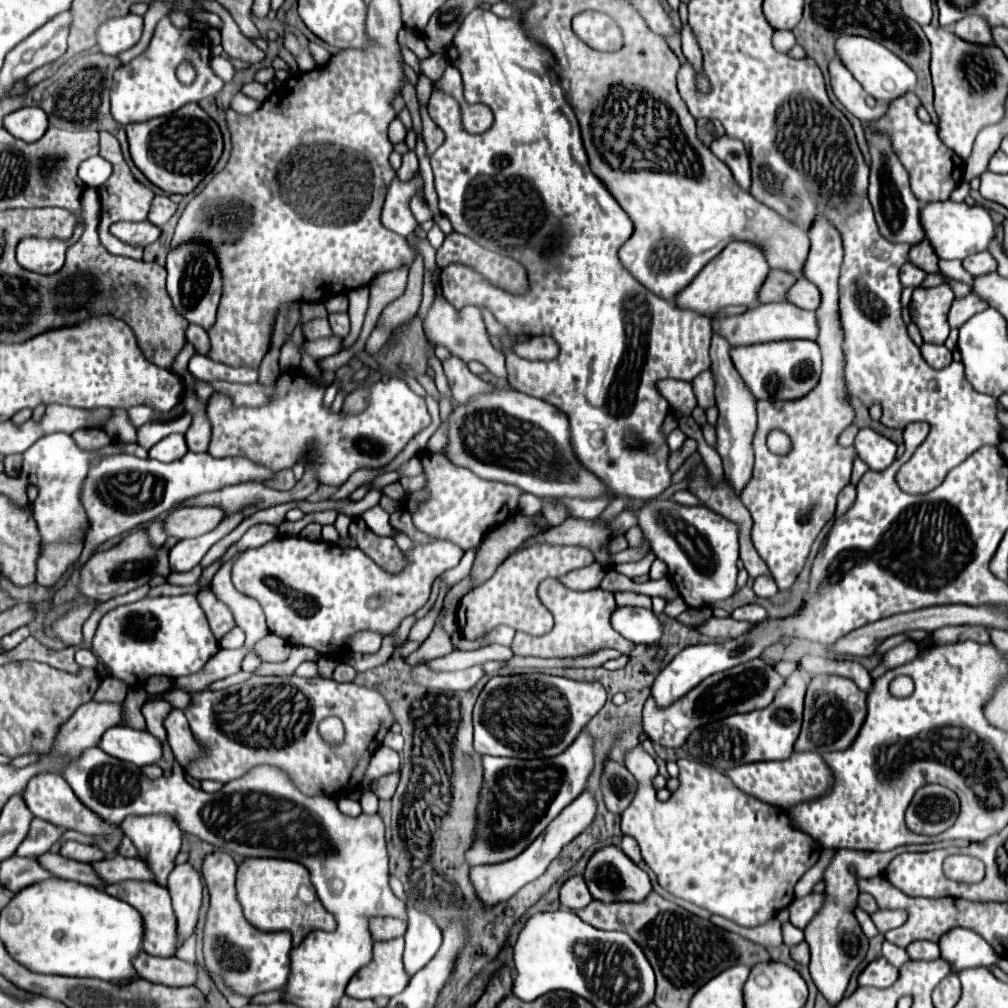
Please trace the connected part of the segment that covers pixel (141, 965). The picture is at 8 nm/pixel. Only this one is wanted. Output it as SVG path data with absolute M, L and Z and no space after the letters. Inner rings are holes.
M142 952L134 960L134 970L140 978L164 986L190 986L196 982L196 966L178 960L176 956L150 956Z

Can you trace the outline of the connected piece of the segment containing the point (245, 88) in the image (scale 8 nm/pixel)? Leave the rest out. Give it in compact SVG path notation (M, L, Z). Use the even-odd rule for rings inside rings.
M256 81L249 82L242 86L241 92L259 102L264 102L271 92L267 90L264 84L258 83Z

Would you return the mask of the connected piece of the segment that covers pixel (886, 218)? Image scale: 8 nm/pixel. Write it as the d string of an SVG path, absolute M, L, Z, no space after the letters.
M868 134L868 146L872 154L872 168L870 168L870 188L868 198L874 208L876 224L886 240L892 240L894 244L920 244L924 240L924 230L920 226L920 202L910 190L908 174L904 166L900 164L898 156L892 152L890 140L886 136L874 136Z

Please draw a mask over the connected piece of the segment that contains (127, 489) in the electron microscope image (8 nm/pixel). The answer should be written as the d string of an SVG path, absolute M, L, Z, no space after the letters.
M188 452L186 456L170 464L164 464L152 458L142 460L128 454L104 456L98 464L90 466L90 472L80 492L82 506L86 508L86 514L90 520L90 536L84 543L77 569L80 570L89 560L98 544L118 534L124 534L144 522L152 522L160 518L182 500L188 500L190 496L198 496L202 492L214 492L218 488L224 488L226 484L240 484L250 480L268 482L274 476L276 472L270 472L268 468L254 464L252 460L246 460L244 456L214 458L210 454Z

